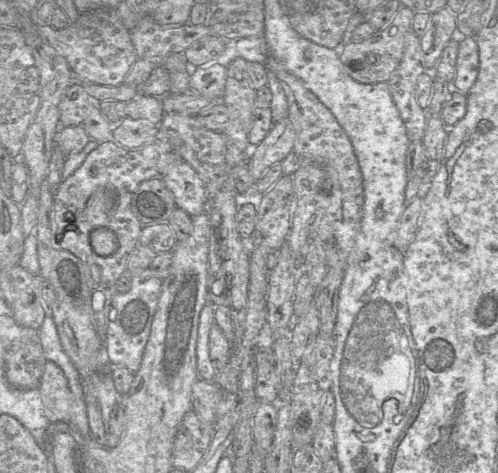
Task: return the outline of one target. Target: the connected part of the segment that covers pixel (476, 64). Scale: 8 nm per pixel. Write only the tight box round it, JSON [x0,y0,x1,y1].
[452,37,480,94]

